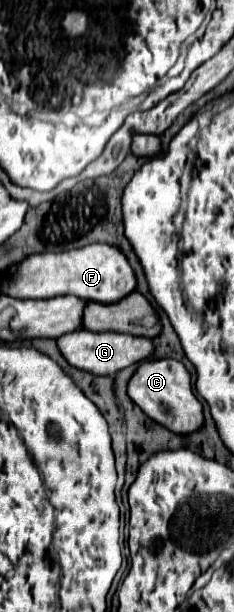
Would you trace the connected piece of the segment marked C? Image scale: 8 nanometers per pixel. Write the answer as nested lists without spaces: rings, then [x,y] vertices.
[[[150,358],[138,366],[128,382],[128,396],[158,424],[166,426],[176,434],[188,434],[202,426],[204,414],[202,404],[192,392],[192,378],[182,362],[174,358]]]

